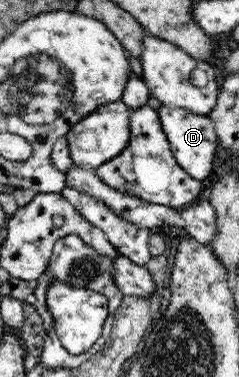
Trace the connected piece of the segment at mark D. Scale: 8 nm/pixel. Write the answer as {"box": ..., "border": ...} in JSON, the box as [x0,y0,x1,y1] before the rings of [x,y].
{"box":[157,105,219,182],"border":[[[161,105],[157,111],[177,163],[200,182],[207,178],[213,171],[215,151],[219,147],[215,125],[211,122],[210,116],[197,115],[187,109],[172,108],[167,105]]]}

